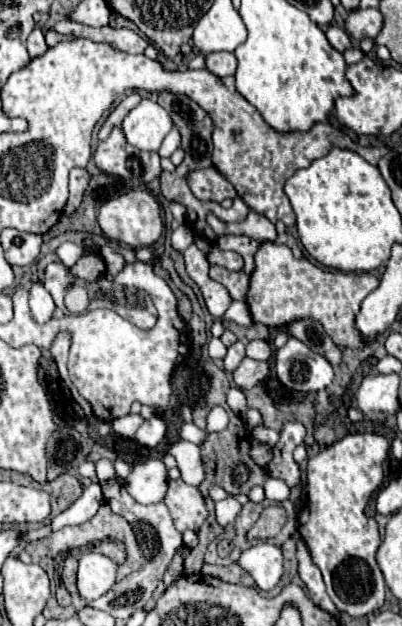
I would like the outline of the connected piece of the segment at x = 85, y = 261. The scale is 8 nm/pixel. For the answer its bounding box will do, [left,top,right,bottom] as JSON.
[70,254,106,282]

